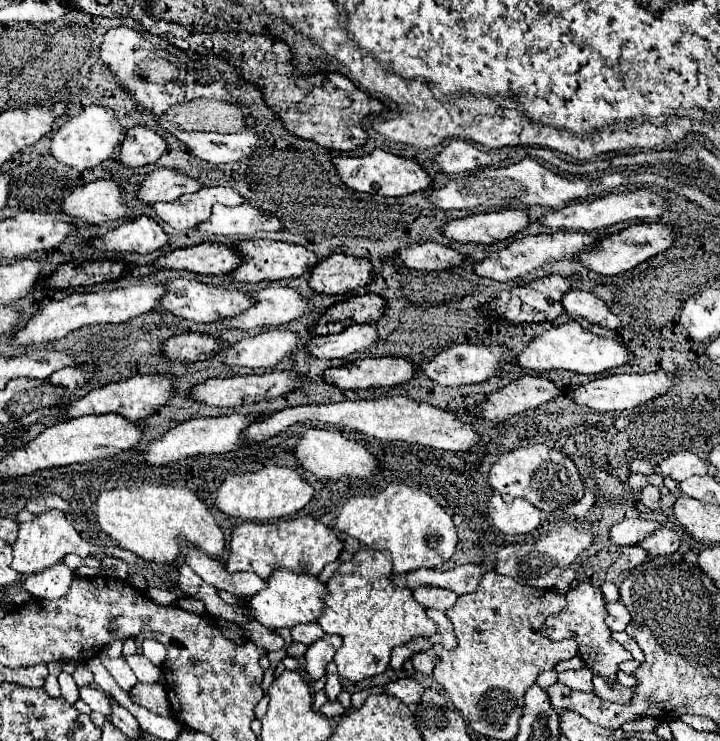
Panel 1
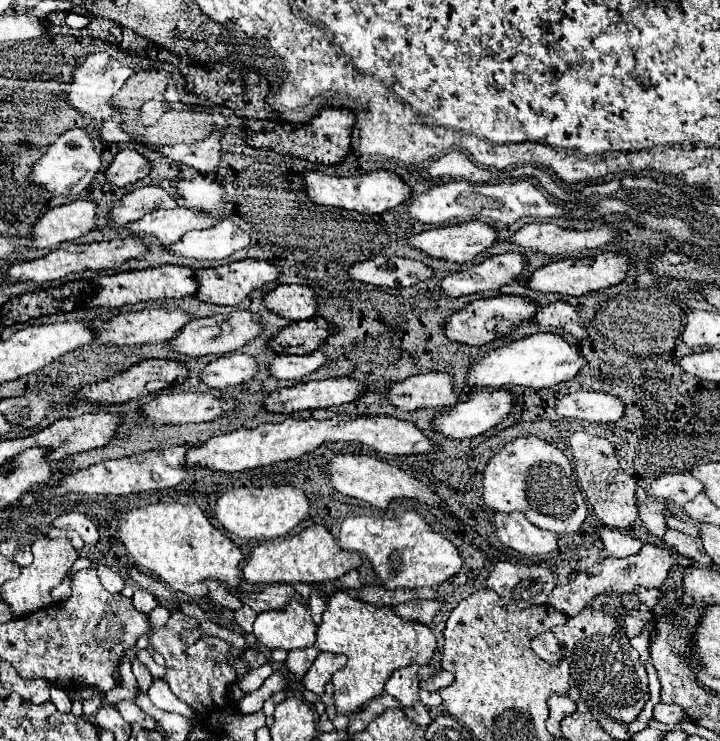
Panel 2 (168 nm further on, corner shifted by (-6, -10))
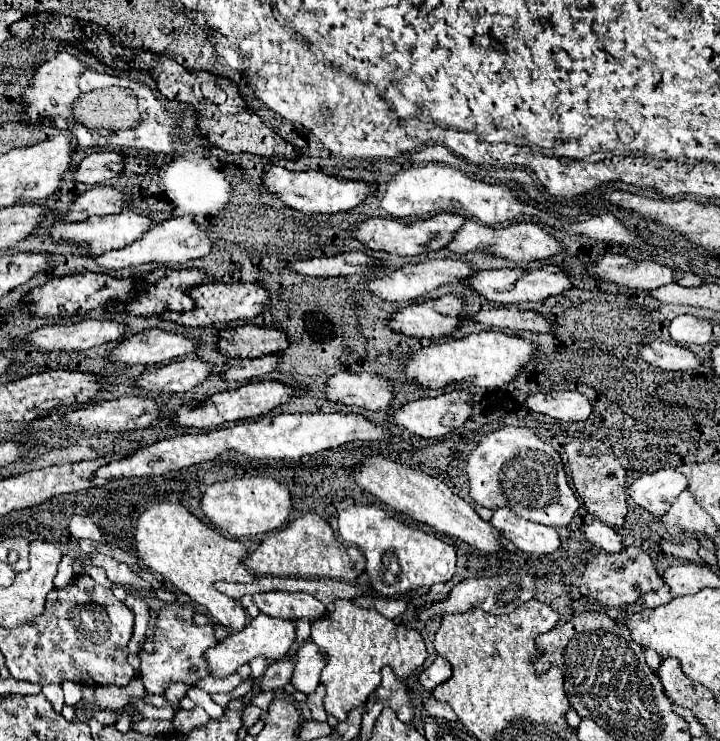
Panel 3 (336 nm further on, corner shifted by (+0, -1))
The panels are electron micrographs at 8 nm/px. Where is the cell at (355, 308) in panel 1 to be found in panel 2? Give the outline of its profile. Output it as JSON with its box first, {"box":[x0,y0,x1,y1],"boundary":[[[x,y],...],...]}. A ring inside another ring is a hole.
{"box":[269,318,331,354],"boundary":[[[323,318],[291,322],[269,340],[269,350],[277,354],[311,354],[329,336],[331,328]]]}

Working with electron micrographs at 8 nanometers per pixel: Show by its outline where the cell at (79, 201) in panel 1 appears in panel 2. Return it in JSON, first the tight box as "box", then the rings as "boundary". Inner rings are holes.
{"box":[27,200,95,250],"boundary":[[[75,200],[39,214],[31,230],[27,248],[55,250],[61,242],[69,242],[95,228],[95,202]]]}

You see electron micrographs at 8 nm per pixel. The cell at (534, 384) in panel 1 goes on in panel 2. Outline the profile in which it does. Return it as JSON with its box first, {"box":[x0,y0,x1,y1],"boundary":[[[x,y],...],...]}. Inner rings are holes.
{"box":[433,390,513,440],"boundary":[[[483,390],[483,392],[475,392],[469,396],[467,402],[459,402],[453,408],[449,408],[445,414],[435,414],[433,416],[433,430],[443,434],[445,438],[451,440],[463,440],[463,438],[473,438],[483,434],[485,430],[497,426],[497,422],[501,422],[513,408],[513,396],[505,390]]]}

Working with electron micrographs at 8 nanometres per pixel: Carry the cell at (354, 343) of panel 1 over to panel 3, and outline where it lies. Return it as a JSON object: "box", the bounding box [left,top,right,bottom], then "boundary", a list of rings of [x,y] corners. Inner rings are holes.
{"box":[223,353,281,381],"boundary":[[[271,353],[271,355],[259,357],[259,359],[241,359],[239,365],[227,369],[223,373],[223,377],[229,379],[229,381],[245,381],[245,379],[261,377],[261,375],[267,375],[267,373],[275,371],[279,361],[281,361],[279,353]]]}

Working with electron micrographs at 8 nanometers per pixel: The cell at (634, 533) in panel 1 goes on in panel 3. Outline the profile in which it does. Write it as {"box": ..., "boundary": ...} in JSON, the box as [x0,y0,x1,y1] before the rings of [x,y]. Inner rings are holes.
{"box":[585,519,623,553],"boundary":[[[597,519],[585,527],[585,537],[591,543],[599,545],[603,551],[609,551],[609,553],[617,553],[617,551],[623,549],[621,535],[615,529],[611,529],[609,525],[605,525],[605,523],[597,521]]]}

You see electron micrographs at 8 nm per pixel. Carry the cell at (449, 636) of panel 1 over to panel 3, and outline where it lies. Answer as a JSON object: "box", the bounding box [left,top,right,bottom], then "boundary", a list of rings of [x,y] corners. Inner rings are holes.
{"box":[375,667,415,723],"boundary":[[[383,667],[381,675],[383,675],[383,681],[381,681],[379,689],[375,691],[375,697],[383,699],[387,707],[395,709],[401,721],[411,723],[415,705],[411,703],[407,683],[401,681],[401,679],[397,679],[397,675],[393,673],[393,669],[389,669],[389,667]]]}

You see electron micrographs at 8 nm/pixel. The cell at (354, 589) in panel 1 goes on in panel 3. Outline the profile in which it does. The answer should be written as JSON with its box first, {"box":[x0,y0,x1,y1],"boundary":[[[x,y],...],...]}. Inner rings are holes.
{"box":[311,601,427,721],"boundary":[[[335,601],[335,609],[319,617],[311,627],[311,639],[325,649],[329,661],[321,671],[321,683],[327,689],[325,711],[339,721],[347,717],[353,707],[359,707],[381,683],[381,667],[391,665],[399,679],[407,679],[415,667],[427,659],[425,641],[419,631],[395,623],[375,609],[361,609],[353,601]]]}

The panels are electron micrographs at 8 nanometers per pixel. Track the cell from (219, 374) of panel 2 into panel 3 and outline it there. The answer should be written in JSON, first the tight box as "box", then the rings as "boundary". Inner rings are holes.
{"box":[137,359,213,393],"boundary":[[[175,359],[153,373],[143,373],[137,387],[145,393],[185,393],[205,383],[213,373],[213,365],[203,359]]]}

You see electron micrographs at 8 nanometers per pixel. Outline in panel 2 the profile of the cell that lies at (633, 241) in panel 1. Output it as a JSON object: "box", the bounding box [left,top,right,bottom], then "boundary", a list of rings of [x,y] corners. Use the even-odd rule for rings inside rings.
{"box":[525,252,629,296],"boundary":[[[603,252],[597,256],[589,256],[589,258],[567,258],[567,260],[559,260],[559,262],[551,262],[543,268],[539,268],[537,272],[531,274],[531,278],[525,282],[525,286],[529,290],[541,292],[541,294],[561,294],[561,296],[585,296],[589,292],[595,290],[605,290],[609,286],[619,284],[629,268],[629,258],[625,254],[611,254],[611,252]]]}

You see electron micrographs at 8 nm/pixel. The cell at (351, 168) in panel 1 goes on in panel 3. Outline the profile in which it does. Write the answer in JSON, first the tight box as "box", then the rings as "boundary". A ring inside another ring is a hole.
{"box":[265,165,377,213],"boundary":[[[269,165],[265,169],[265,187],[271,193],[277,193],[287,207],[293,207],[301,213],[337,213],[349,211],[365,201],[365,197],[377,193],[377,187],[367,181],[353,181],[353,179],[339,179],[333,175],[325,175],[321,171],[289,171],[277,165]]]}

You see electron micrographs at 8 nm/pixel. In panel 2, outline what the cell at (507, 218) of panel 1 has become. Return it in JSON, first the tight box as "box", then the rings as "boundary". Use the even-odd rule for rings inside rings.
{"box":[407,220,497,262],"boundary":[[[471,220],[447,228],[433,228],[407,238],[411,248],[423,250],[433,258],[441,258],[447,262],[469,262],[479,252],[493,246],[497,240],[497,232],[481,220]]]}

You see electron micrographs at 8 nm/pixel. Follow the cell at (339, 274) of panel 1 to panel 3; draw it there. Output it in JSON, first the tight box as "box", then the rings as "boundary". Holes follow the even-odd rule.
{"box":[163,283,269,327],"boundary":[[[203,283],[199,287],[191,289],[191,297],[195,299],[195,309],[187,313],[175,313],[175,311],[165,311],[163,317],[171,319],[179,325],[185,327],[203,327],[203,325],[213,325],[213,323],[227,323],[233,319],[253,319],[265,305],[269,305],[269,293],[265,293],[263,285],[253,285],[253,283]]]}

